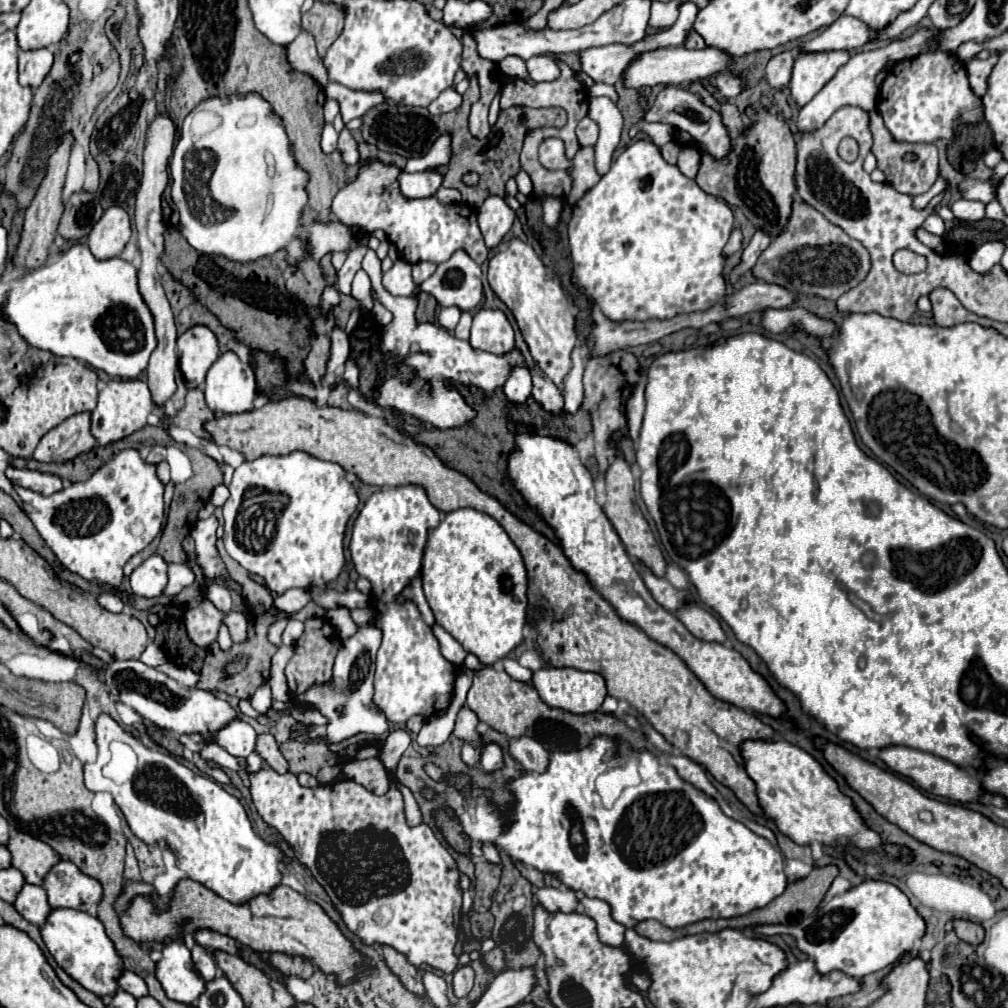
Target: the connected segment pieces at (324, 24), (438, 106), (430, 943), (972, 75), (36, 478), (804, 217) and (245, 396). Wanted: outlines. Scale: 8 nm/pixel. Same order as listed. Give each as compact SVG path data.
M314 2L314 10L302 16L302 28L316 38L318 54L324 56L328 46L340 36L340 30L344 30L344 10L336 4Z
M448 88L428 106L428 110L432 114L442 114L442 112L456 110L460 104L462 104L462 94L458 94L454 88Z
M274 770L250 774L250 782L252 800L262 820L276 828L292 846L296 858L324 886L344 924L362 940L362 944L392 946L414 966L428 964L442 972L454 972L458 968L454 946L458 940L456 916L460 914L462 892L458 888L456 862L434 836L430 826L420 824L410 828L406 824L404 798L396 786L382 796L368 792L364 786L348 778L318 788L304 788L294 774L278 774Z
M992 52L988 60L970 60L966 64L970 88L978 98L982 98L986 94L986 90L988 90L988 74L992 74L992 66L996 64L998 56L1000 56L998 52Z
M10 466L6 470L6 476L10 478L10 482L22 486L22 488L30 488L30 490L38 490L38 494L54 494L56 490L64 488L64 482L60 476L56 474L44 474L38 470L20 470Z
M796 198L796 202L792 204L788 226L760 254L756 266L752 268L752 274L756 280L784 286L794 294L838 300L844 292L858 286L858 282L868 274L868 270L868 250L858 240L852 240L848 234L844 234L840 226L828 222L816 208Z
M224 352L210 366L204 382L206 404L214 412L238 414L252 410L256 398L256 380L248 364L236 352Z

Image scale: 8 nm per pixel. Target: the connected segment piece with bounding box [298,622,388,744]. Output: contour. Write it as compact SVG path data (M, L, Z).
M376 622L358 628L356 634L342 640L342 648L334 662L332 684L312 688L298 698L298 702L308 702L312 708L320 710L330 720L326 734L328 742L332 744L342 742L344 738L350 738L358 732L368 732L368 734L388 732L386 716L372 704L372 678L376 670L378 648L380 648L380 628L376 626Z

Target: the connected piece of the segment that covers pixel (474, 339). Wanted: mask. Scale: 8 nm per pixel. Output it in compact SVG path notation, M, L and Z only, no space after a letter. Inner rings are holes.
M480 308L474 314L470 346L490 354L508 354L508 350L516 350L514 328L506 314L502 310Z

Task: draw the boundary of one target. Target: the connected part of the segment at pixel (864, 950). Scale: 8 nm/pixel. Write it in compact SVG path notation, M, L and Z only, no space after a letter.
M868 880L848 892L820 904L818 912L786 930L796 938L798 948L808 954L820 974L842 970L848 976L864 978L886 966L900 962L914 948L914 942L924 938L926 922L910 904L904 892L894 884Z

